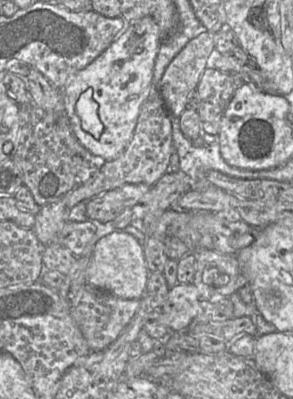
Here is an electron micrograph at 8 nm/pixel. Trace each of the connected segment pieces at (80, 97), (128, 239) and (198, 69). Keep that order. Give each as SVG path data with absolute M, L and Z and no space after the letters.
M146 16L128 23L126 30L100 56L60 90L75 138L96 159L114 160L129 145L141 105L151 91L161 41L161 31L153 18Z
M117 230L99 239L90 255L86 272L89 285L123 299L140 300L150 271L146 265L142 245L130 234Z
M204 31L190 40L169 63L158 91L170 114L178 118L187 108L188 95L196 90L199 80L215 54L215 33Z

